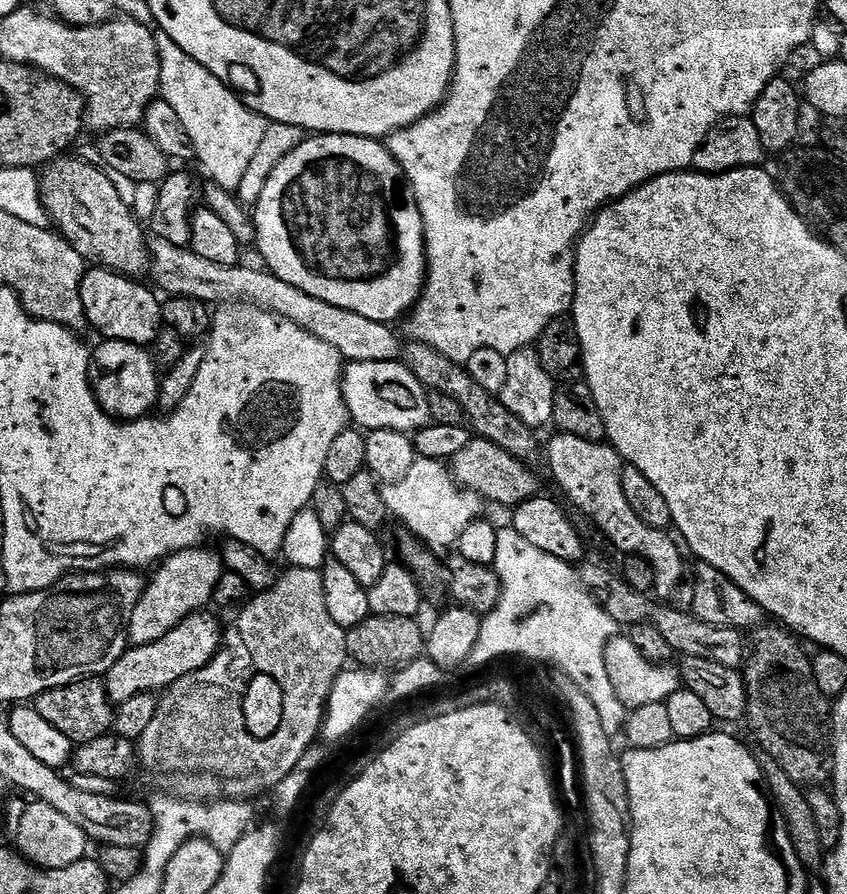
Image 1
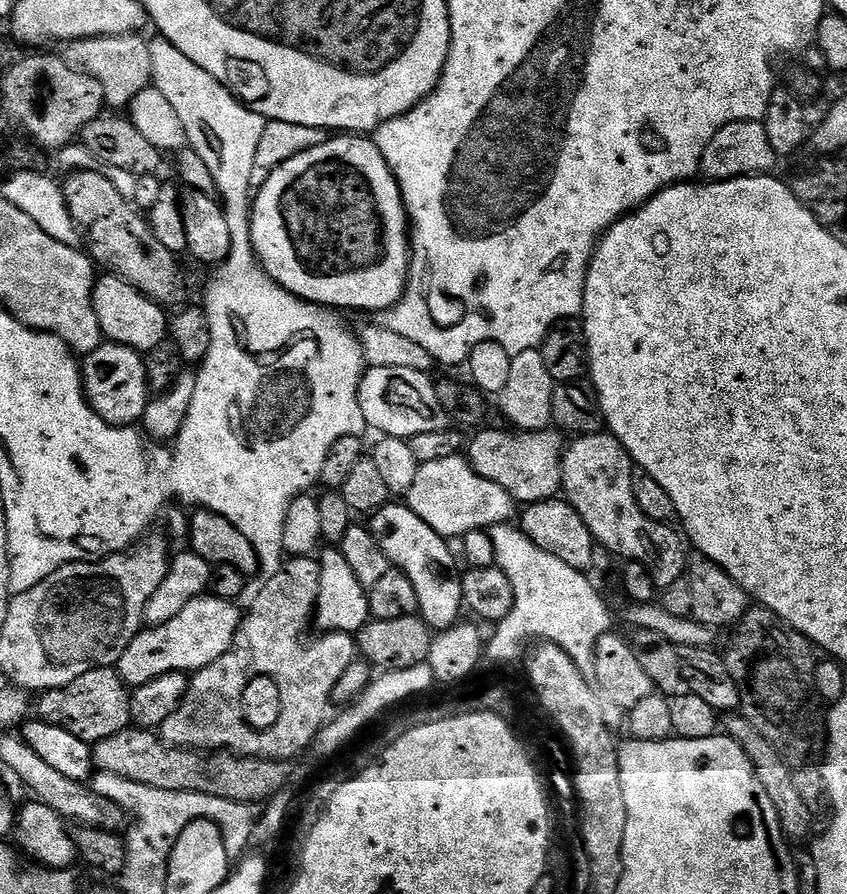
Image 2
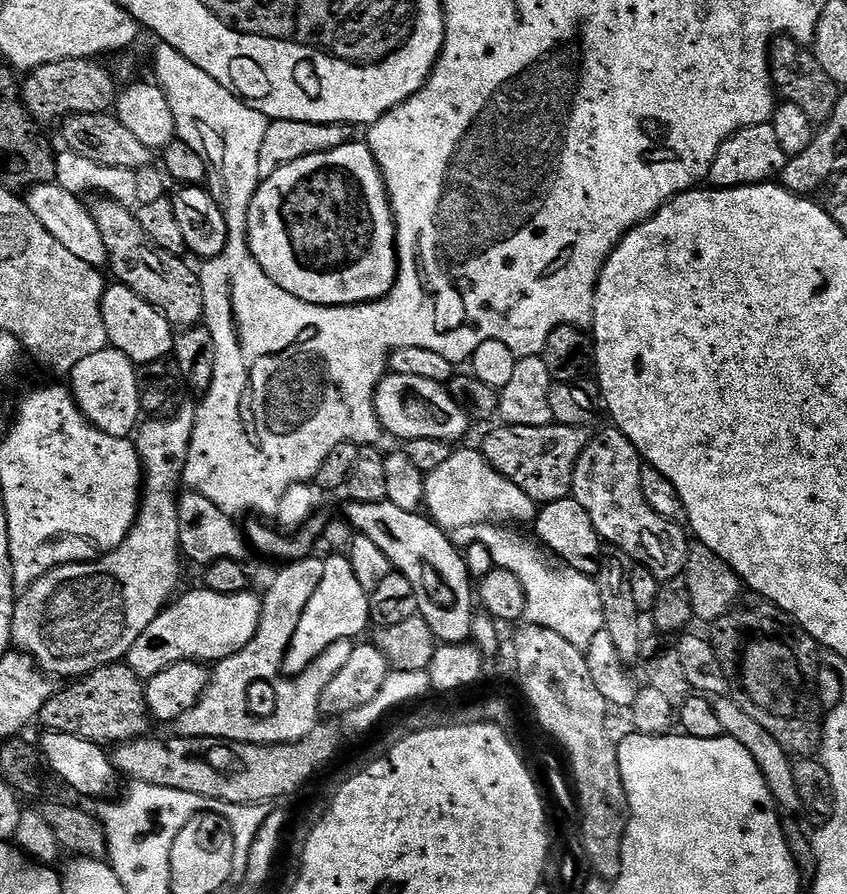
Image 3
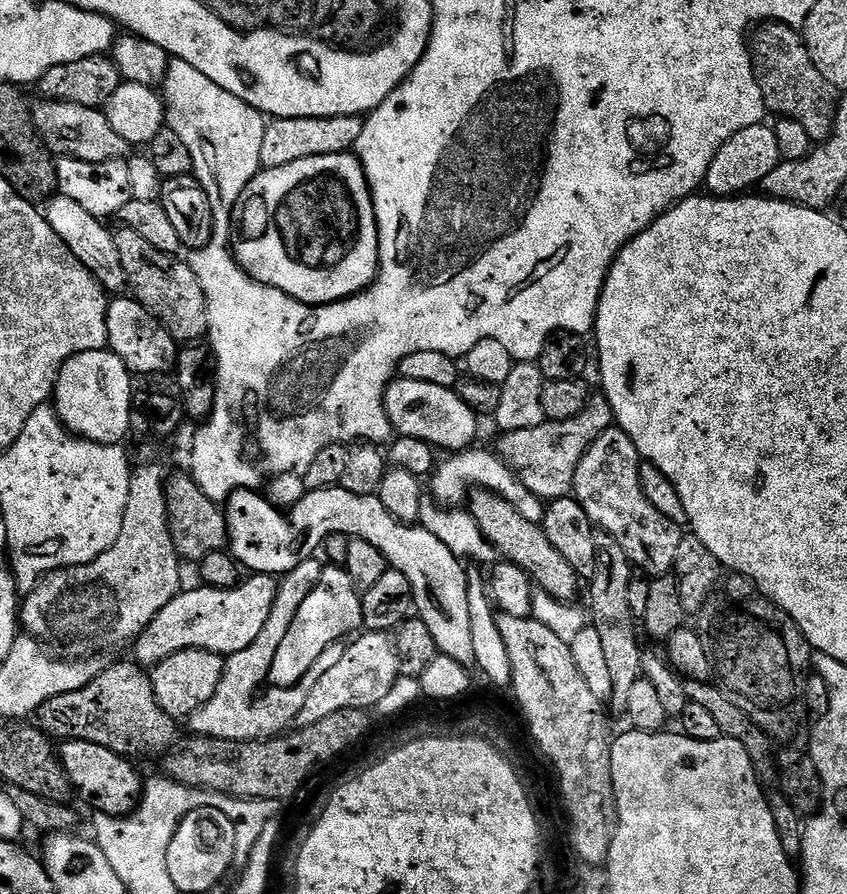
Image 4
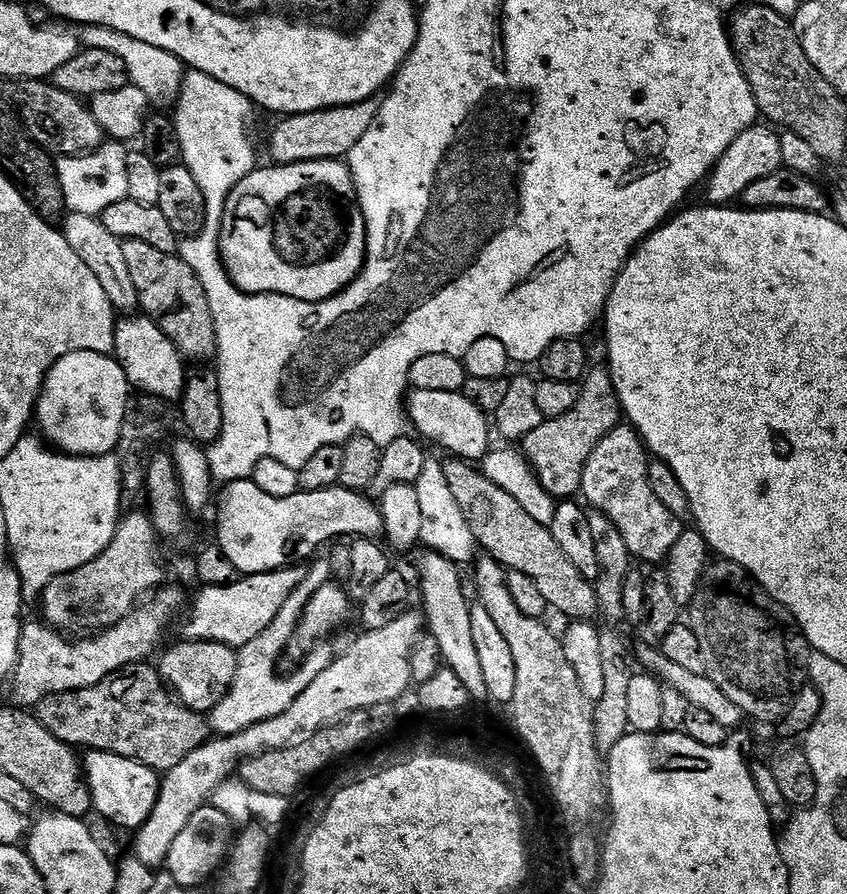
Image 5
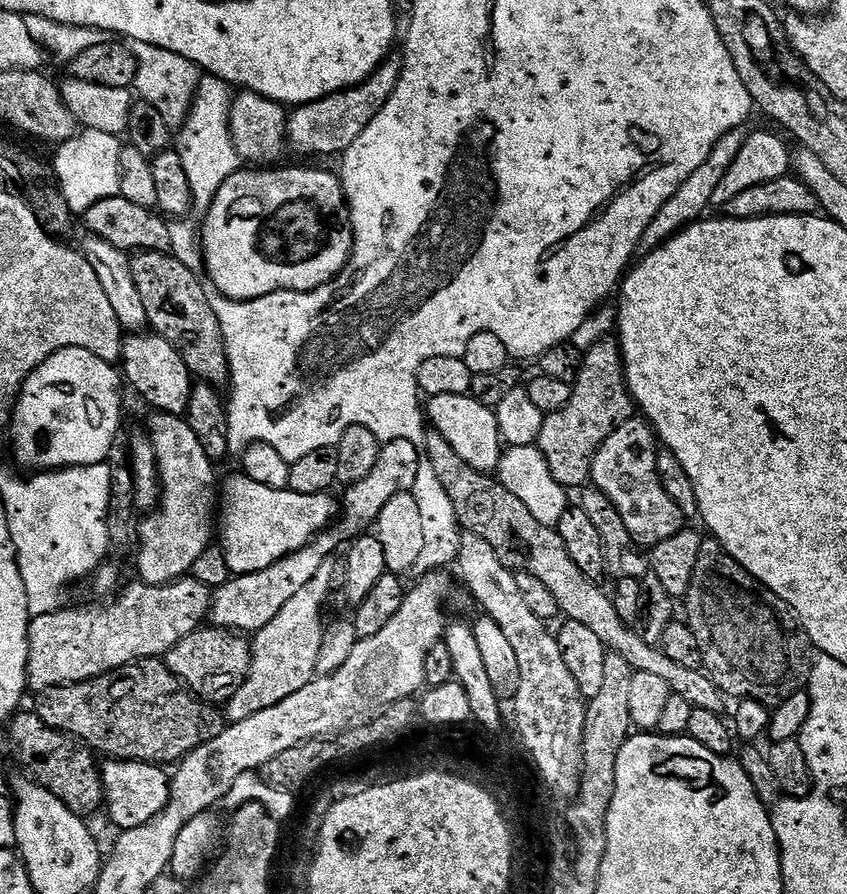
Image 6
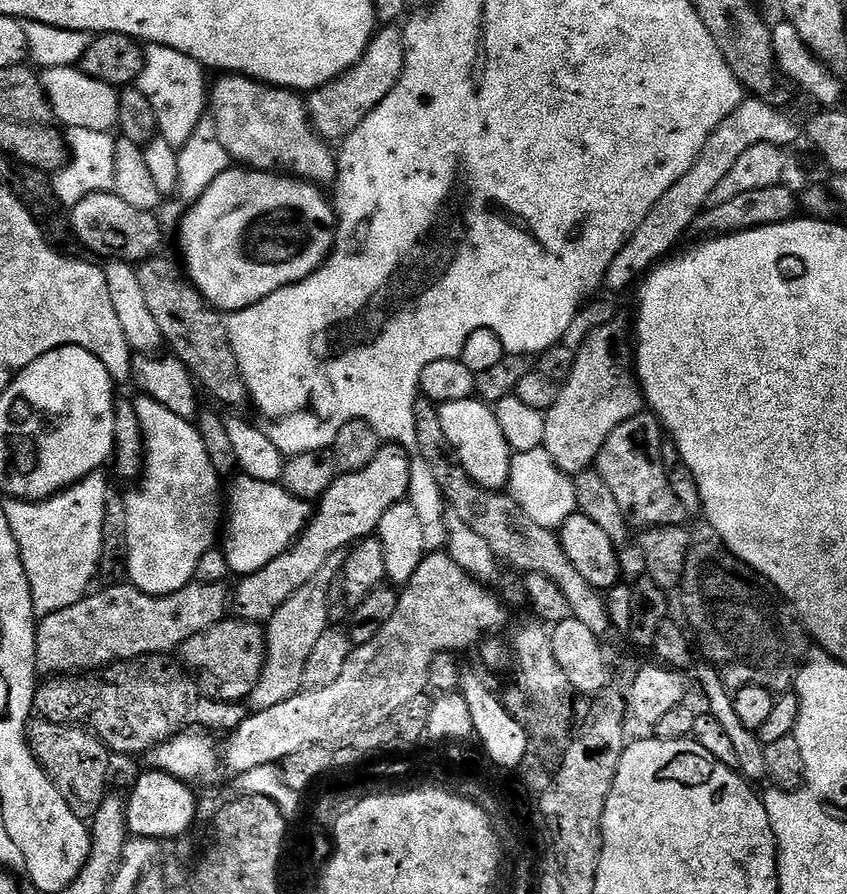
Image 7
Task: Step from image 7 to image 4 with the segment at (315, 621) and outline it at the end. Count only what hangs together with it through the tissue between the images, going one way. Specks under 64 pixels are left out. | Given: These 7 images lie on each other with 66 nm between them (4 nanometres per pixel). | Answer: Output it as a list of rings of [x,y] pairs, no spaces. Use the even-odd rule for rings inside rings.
[[[313,558],[302,562],[293,572],[288,573],[279,581],[274,606],[270,610],[270,618],[266,618],[266,626],[262,626],[262,634],[246,646],[246,650],[238,650],[238,654],[227,657],[224,662],[224,673],[222,682],[218,682],[218,690],[214,690],[214,698],[206,702],[190,717],[192,732],[198,736],[210,736],[218,740],[231,740],[233,742],[243,742],[245,740],[266,740],[275,738],[285,731],[284,728],[289,723],[293,723],[294,717],[306,702],[306,694],[314,690],[318,678],[322,674],[330,671],[330,666],[334,666],[338,655],[336,648],[322,650],[322,658],[306,670],[306,678],[297,684],[295,688],[272,688],[269,696],[264,696],[261,700],[256,700],[256,691],[268,679],[270,662],[274,662],[274,653],[278,651],[278,645],[282,643],[282,637],[286,630],[290,630],[290,622],[294,622],[294,614],[298,614],[298,606],[314,590],[318,578],[322,574],[325,565]]]

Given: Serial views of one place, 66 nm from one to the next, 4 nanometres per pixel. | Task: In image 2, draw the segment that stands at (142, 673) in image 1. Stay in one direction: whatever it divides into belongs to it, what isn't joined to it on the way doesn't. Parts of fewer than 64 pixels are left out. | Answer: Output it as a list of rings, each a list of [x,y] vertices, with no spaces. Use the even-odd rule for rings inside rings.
[[[211,594],[196,596],[170,622],[145,627],[126,646],[118,665],[118,671],[129,689],[141,688],[146,682],[162,674],[201,672],[210,662],[218,662],[232,649],[234,638],[240,629],[242,612],[230,600],[223,600]]]

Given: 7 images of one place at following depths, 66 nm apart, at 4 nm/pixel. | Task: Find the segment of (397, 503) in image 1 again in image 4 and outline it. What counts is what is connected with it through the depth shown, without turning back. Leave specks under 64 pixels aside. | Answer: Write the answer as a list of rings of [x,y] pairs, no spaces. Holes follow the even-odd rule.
[[[473,446],[467,450],[457,451],[455,454],[449,455],[452,457],[445,464],[443,461],[435,469],[430,480],[432,483],[430,492],[437,504],[443,506],[463,505],[466,500],[464,484],[469,484],[469,489],[485,488],[487,492],[498,494],[506,502],[510,502],[510,506],[514,506],[514,510],[518,510],[518,514],[522,514],[522,518],[530,518],[530,522],[543,525],[545,501],[537,498],[530,490],[526,490],[526,486],[517,478],[512,467],[505,460],[501,460],[499,455],[493,454],[491,451],[488,453],[486,449],[480,447]]]

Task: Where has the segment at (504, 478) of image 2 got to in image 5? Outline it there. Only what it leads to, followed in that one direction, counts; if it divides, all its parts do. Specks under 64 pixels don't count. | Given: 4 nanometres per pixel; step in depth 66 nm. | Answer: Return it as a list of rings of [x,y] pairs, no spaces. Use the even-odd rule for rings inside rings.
[[[607,367],[595,368],[584,377],[574,410],[570,410],[570,414],[562,414],[556,420],[545,418],[538,430],[530,430],[522,442],[522,451],[528,464],[553,498],[572,498],[580,492],[582,474],[590,454],[598,450],[598,442],[602,442],[606,434],[622,424],[622,409],[614,390],[612,374]]]

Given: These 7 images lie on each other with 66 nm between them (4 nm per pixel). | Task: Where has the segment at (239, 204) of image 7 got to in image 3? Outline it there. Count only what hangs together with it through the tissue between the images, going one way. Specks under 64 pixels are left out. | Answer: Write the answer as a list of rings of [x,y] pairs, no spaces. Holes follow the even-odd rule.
[[[349,142],[338,150],[303,156],[263,177],[248,211],[248,245],[265,274],[302,302],[343,306],[381,300],[396,281],[396,223],[367,143]]]

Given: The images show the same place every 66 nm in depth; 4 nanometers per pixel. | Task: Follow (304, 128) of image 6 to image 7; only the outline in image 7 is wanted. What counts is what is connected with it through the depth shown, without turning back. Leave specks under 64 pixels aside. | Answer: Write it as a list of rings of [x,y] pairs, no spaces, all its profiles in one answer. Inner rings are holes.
[[[396,26],[381,27],[354,67],[316,88],[307,97],[312,127],[325,142],[343,142],[351,132],[358,130],[358,126],[362,126],[362,122],[379,106],[382,98],[386,98],[386,94],[394,90],[398,78],[402,78],[406,58],[404,33],[399,27],[392,27]]]

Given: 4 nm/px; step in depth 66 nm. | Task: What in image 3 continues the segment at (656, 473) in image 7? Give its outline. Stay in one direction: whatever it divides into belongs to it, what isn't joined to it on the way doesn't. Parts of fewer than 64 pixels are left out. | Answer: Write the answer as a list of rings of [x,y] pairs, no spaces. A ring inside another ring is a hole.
[[[608,426],[605,432],[600,432],[597,436],[595,433],[589,439],[582,454],[577,458],[570,496],[578,502],[578,506],[582,506],[582,510],[586,510],[590,522],[594,522],[594,530],[598,530],[605,545],[613,544],[617,553],[623,554],[629,561],[632,559],[633,565],[650,570],[656,580],[674,580],[683,573],[690,544],[689,541],[684,541],[685,529],[680,529],[681,525],[677,521],[662,518],[662,514],[654,514],[654,510],[650,510],[640,486],[641,467],[642,457],[639,450],[620,433],[619,428]]]

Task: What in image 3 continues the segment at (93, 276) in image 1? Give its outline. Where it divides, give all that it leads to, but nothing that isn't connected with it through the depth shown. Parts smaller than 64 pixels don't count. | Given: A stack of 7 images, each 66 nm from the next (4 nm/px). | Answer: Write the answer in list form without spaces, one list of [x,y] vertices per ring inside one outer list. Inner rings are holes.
[[[116,282],[113,285],[113,288],[112,285],[105,287],[102,298],[102,322],[106,322],[109,345],[126,354],[137,366],[168,360],[172,356],[172,323],[125,284]]]

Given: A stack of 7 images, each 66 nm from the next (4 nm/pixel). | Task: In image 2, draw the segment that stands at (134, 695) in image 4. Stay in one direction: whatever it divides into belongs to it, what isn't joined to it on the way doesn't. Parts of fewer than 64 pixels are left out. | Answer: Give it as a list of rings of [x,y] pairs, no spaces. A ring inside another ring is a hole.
[[[115,667],[90,670],[82,674],[82,678],[74,678],[74,682],[66,686],[43,693],[39,700],[39,719],[74,734],[74,738],[89,746],[118,734],[132,724],[130,689]]]

